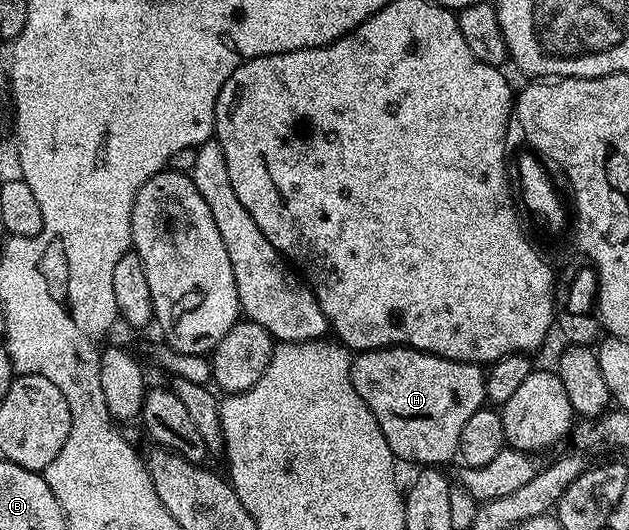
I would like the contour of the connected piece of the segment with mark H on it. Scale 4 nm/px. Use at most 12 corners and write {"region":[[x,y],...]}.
{"region":[[408,347],[353,357],[394,458],[445,467],[486,370]]}

